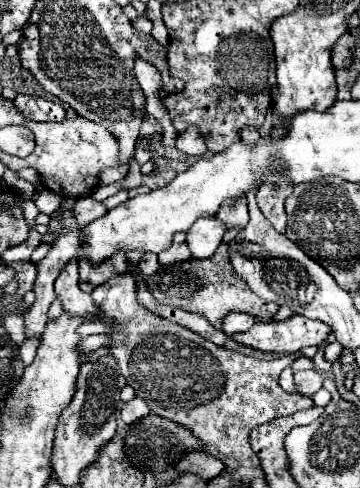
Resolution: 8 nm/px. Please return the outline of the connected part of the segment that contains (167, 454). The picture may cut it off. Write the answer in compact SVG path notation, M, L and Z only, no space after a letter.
M148 414L144 418L140 418L138 422L128 426L128 432L124 436L124 452L128 462L134 468L140 468L142 472L146 470L156 470L156 472L166 472L170 468L174 468L178 464L178 460L182 460L182 456L186 456L192 450L202 450L202 442L200 438L196 438L186 426L176 424L168 418L156 416L156 414Z

